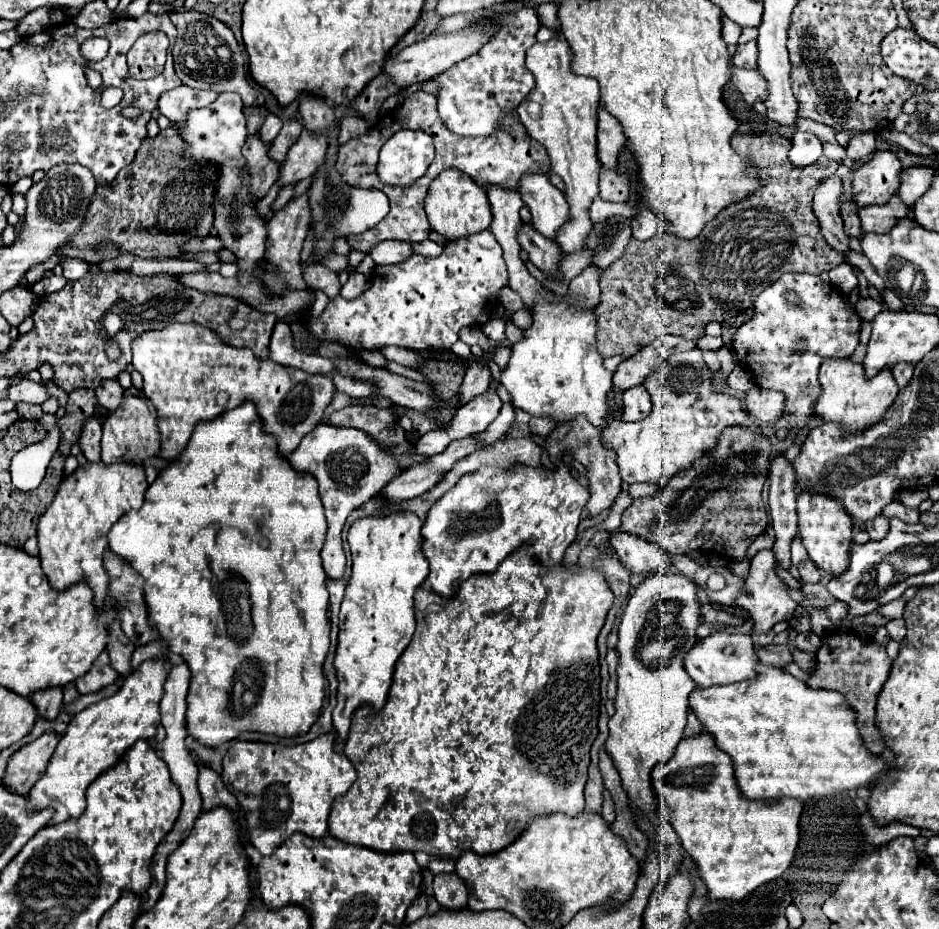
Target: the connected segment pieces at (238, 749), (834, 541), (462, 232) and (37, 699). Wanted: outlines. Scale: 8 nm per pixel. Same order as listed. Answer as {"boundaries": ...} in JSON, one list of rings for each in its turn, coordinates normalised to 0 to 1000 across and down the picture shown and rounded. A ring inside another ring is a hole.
{"boundaries":[[[[349,788],[332,799],[309,805],[279,799],[249,799],[239,814],[236,840],[241,848],[253,850],[264,859],[256,861],[264,906],[279,921],[288,921],[313,896],[343,902],[349,893],[354,863],[373,850],[379,831],[368,814],[358,807],[356,790]]],[[[860,530],[850,532],[850,571],[854,575],[854,586],[863,598],[863,603],[873,611],[884,616],[886,620],[895,620],[905,609],[905,588],[907,588],[907,560],[897,551],[897,543],[892,538],[884,538],[884,534],[860,534]]],[[[477,181],[471,187],[464,189],[464,194],[456,202],[456,211],[452,215],[452,226],[458,239],[458,245],[473,254],[477,260],[498,256],[507,250],[513,250],[524,239],[524,226],[520,211],[513,202],[509,202],[501,189],[494,185],[488,185],[486,181]]],[[[49,741],[45,745],[38,745],[32,749],[36,762],[40,764],[40,771],[49,775],[58,775],[64,769],[66,760],[66,741]]]]}

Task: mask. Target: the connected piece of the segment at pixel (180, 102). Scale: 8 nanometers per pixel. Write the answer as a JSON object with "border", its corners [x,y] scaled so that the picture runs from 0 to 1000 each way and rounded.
{"border":[[[190,93],[181,99],[175,99],[170,103],[168,116],[173,121],[173,125],[177,125],[181,129],[181,133],[185,138],[194,138],[194,133],[198,131],[198,123],[204,116],[217,116],[222,112],[226,112],[232,105],[230,99],[219,99],[219,97],[204,97],[198,93]]]}

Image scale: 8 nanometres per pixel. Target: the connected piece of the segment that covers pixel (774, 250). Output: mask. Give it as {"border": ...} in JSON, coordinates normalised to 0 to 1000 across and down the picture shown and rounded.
{"border":[[[784,144],[780,151],[782,159],[792,168],[799,168],[807,177],[812,189],[812,202],[807,209],[771,224],[752,248],[739,258],[722,258],[714,252],[701,252],[688,260],[671,258],[665,276],[654,282],[639,297],[639,327],[633,336],[637,357],[635,357],[635,377],[641,385],[650,383],[673,383],[679,375],[692,370],[696,364],[707,360],[718,360],[728,366],[745,366],[750,362],[750,351],[754,347],[754,334],[767,332],[799,332],[803,321],[835,293],[860,293],[875,295],[886,291],[897,282],[892,271],[884,269],[878,254],[873,252],[871,235],[865,226],[865,213],[871,198],[892,183],[892,174],[873,168],[867,177],[856,181],[846,181],[839,172],[839,149],[822,144]]]}

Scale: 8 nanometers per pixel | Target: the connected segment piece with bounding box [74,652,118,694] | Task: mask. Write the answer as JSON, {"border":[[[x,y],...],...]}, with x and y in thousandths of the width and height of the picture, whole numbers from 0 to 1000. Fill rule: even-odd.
{"border":[[[109,702],[109,704],[100,710],[98,719],[96,719],[87,730],[83,730],[79,736],[81,736],[81,743],[83,743],[85,747],[96,747],[96,745],[104,745],[106,741],[111,741],[111,738],[115,738],[115,736],[121,736],[124,730],[126,730],[126,726],[124,726],[121,719],[117,717],[115,704]]]}

